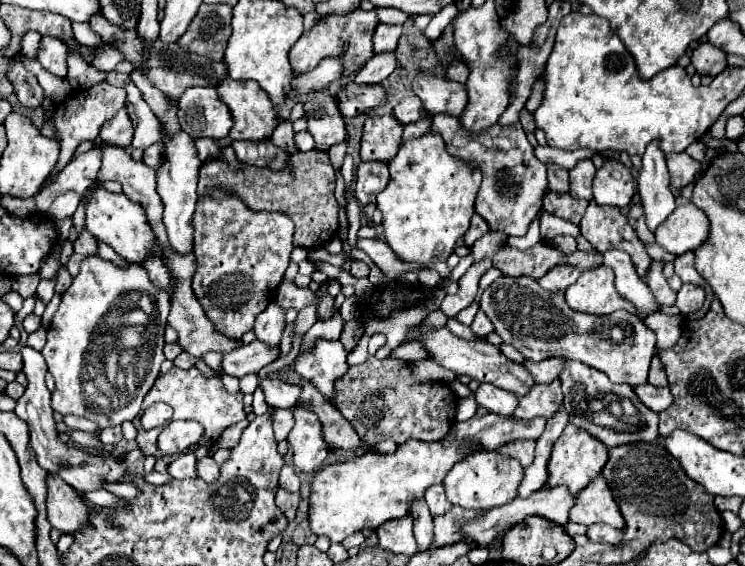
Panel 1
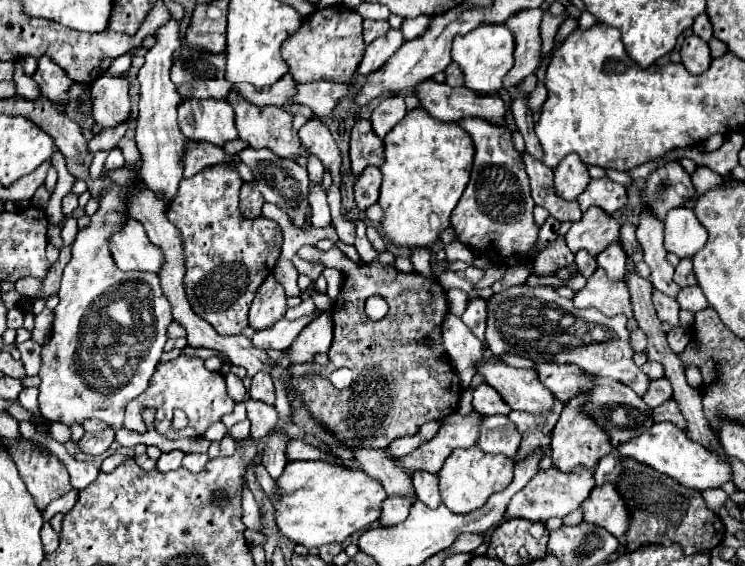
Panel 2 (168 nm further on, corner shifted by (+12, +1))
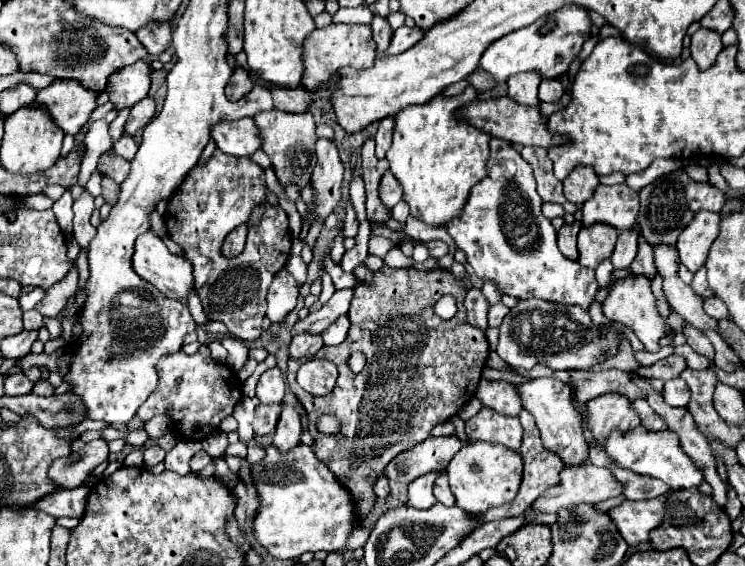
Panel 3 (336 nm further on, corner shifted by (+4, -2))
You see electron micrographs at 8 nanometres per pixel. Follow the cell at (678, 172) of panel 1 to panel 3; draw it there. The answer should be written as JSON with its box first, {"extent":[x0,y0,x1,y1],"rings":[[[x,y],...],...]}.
{"extent":[638,169,726,245],"rings":[[[684,169],[674,171],[670,175],[660,177],[658,181],[654,181],[652,185],[644,187],[640,191],[640,213],[638,213],[638,225],[642,231],[642,237],[650,243],[668,243],[674,245],[680,231],[688,225],[688,221],[692,219],[694,213],[706,209],[706,211],[720,211],[724,205],[726,197],[724,193],[710,185],[710,183],[696,183],[692,181]]]}

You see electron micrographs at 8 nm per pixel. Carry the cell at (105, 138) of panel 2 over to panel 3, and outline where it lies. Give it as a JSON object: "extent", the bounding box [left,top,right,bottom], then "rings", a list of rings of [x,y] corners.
{"extent":[124,97,156,135],"rings":[[[144,97],[142,101],[138,101],[138,103],[130,109],[130,117],[128,117],[128,121],[126,121],[124,135],[134,135],[136,131],[144,129],[144,127],[150,123],[150,119],[152,119],[154,109],[156,109],[154,99]]]}

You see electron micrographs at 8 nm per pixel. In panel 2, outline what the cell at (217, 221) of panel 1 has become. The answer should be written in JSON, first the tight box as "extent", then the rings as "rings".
{"extent":[166,164,282,336],"rings":[[[226,164],[208,166],[196,176],[184,178],[180,182],[176,200],[172,200],[172,204],[168,204],[166,210],[166,218],[180,230],[180,238],[184,244],[184,256],[186,256],[184,288],[188,302],[192,304],[192,310],[208,324],[212,324],[212,328],[222,336],[242,334],[242,330],[248,326],[248,310],[254,300],[254,294],[276,266],[282,248],[282,230],[274,220],[268,220],[264,216],[248,220],[240,214],[238,194],[242,184],[244,180],[232,166]]]}

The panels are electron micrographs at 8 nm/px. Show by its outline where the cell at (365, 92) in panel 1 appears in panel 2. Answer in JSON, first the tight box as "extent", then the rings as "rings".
{"extent":[292,82,350,116],"rings":[[[336,82],[296,84],[296,94],[292,96],[292,104],[304,104],[316,116],[328,116],[336,106],[336,102],[348,94],[350,94],[348,84],[336,84]]]}

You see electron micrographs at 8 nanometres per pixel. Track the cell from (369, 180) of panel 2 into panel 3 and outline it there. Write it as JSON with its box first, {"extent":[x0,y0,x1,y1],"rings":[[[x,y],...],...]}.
{"extent":[378,171,402,209],"rings":[[[386,171],[386,173],[382,175],[378,193],[380,193],[380,201],[382,201],[382,205],[388,207],[388,209],[392,209],[392,207],[402,199],[400,183],[396,183],[396,179],[394,179],[394,175],[392,175],[390,171]]]}

